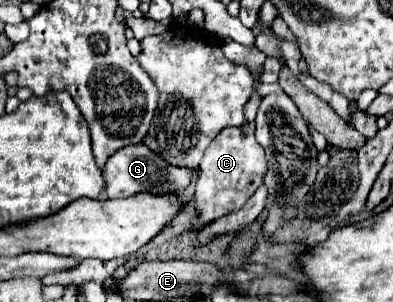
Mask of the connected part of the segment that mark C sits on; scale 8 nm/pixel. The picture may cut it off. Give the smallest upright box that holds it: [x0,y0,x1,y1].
[191,123,267,229]

